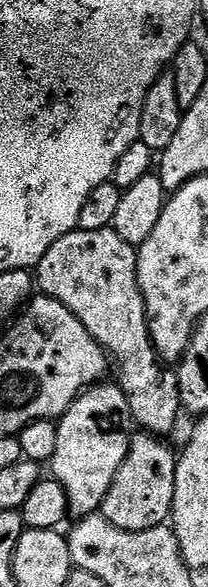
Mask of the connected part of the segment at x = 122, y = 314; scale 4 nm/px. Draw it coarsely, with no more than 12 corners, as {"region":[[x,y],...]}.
{"region":[[112,228],[69,232],[35,284],[118,368],[132,423],[158,438],[183,416]]}

